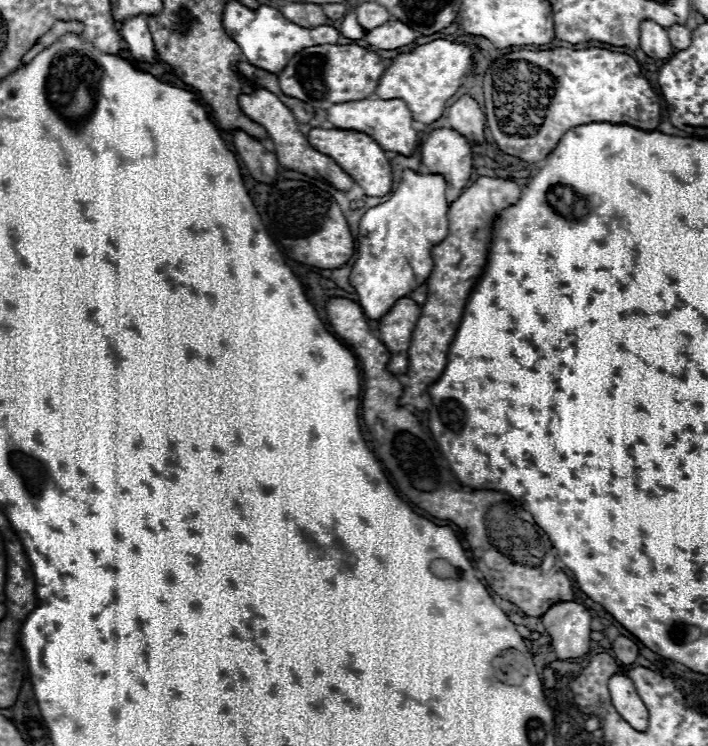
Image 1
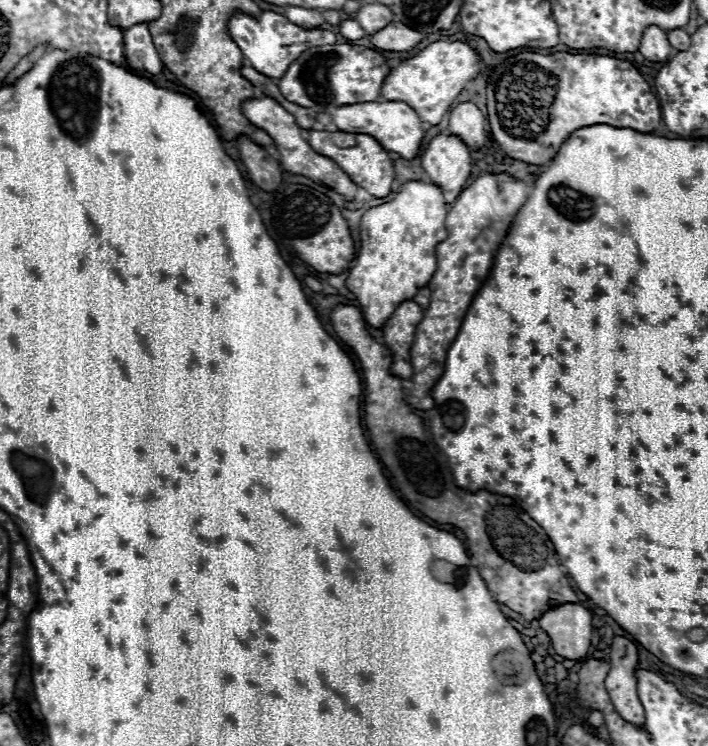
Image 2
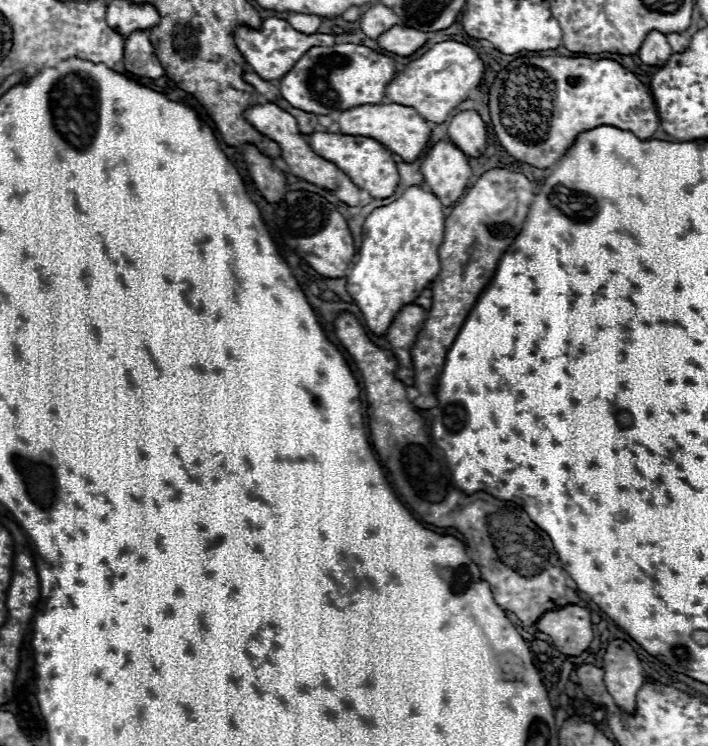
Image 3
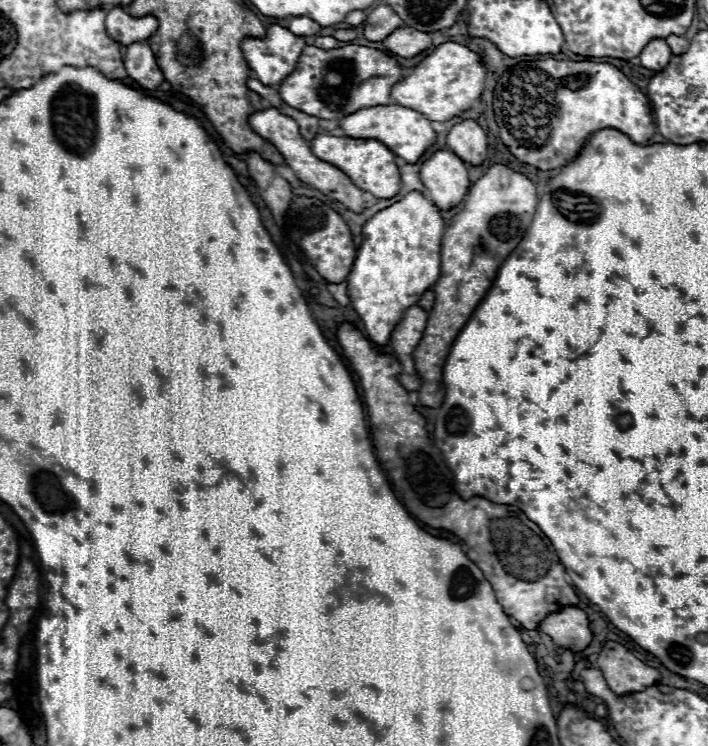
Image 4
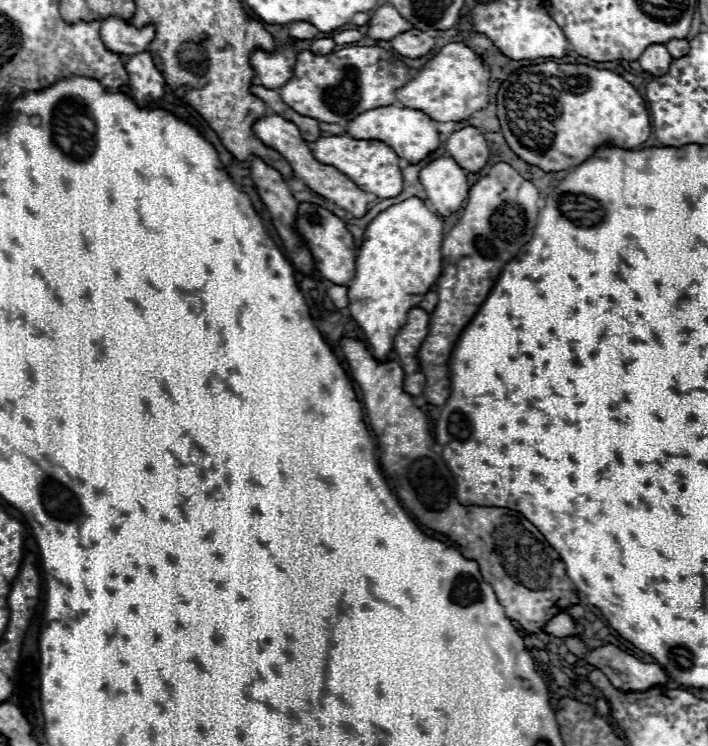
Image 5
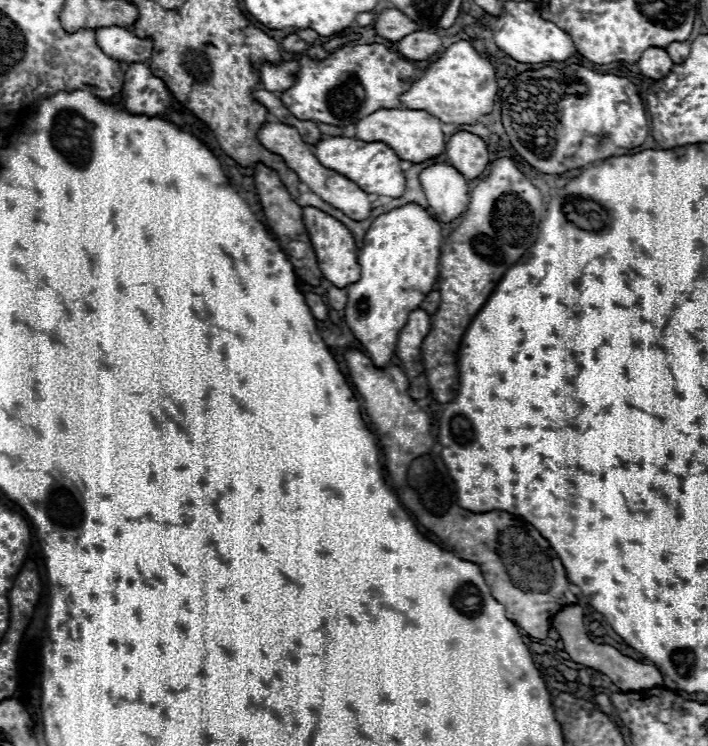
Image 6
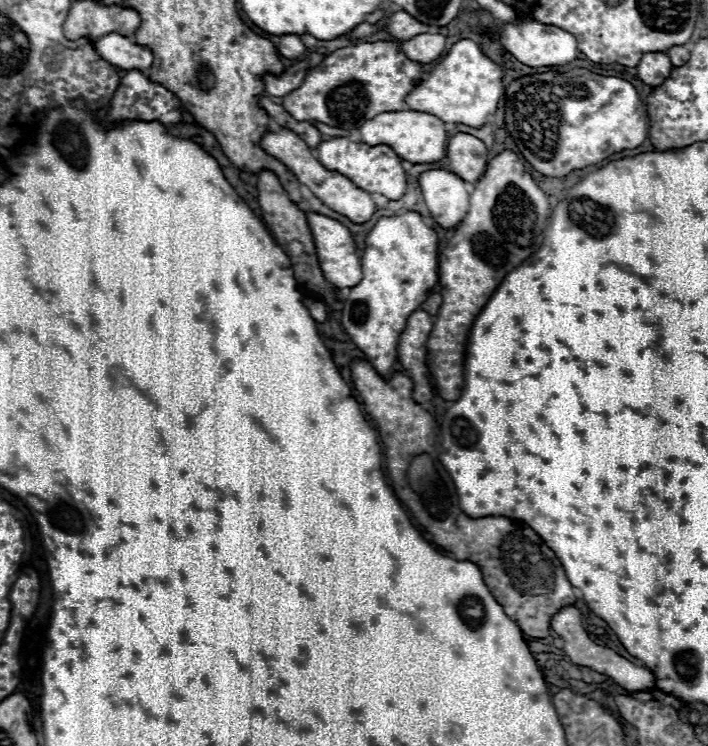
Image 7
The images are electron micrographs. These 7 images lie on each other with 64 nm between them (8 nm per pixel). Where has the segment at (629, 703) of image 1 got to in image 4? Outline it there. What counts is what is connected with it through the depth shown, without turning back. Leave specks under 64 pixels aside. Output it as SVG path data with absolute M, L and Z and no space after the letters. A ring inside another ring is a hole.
M612 642L600 652L600 670L616 696L630 696L660 680L656 668L640 662L626 646Z

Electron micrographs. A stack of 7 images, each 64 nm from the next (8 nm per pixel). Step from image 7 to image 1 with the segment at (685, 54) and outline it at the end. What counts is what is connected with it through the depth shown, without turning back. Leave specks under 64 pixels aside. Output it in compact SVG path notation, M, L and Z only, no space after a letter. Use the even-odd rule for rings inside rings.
M674 24L674 26L668 28L668 36L670 36L670 42L672 42L674 48L684 50L684 48L690 46L692 32L690 32L686 26L682 26L682 24Z

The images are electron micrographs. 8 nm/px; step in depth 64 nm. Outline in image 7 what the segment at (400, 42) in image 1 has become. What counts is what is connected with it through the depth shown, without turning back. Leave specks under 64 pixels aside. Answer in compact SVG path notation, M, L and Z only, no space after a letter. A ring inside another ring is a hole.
M418 34L402 42L402 52L414 62L432 62L446 50L442 34Z

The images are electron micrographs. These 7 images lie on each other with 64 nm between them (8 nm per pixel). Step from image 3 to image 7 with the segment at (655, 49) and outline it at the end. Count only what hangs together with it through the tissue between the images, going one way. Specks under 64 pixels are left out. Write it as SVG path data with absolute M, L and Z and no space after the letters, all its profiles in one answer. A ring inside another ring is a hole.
M646 52L636 68L638 68L638 78L644 84L660 86L668 78L672 70L672 62L664 52Z

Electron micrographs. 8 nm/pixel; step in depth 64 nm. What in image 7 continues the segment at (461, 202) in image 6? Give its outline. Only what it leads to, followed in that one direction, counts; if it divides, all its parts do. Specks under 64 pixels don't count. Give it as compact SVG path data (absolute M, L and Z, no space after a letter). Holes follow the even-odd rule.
M438 168L422 172L418 182L432 218L442 228L452 228L466 216L470 194L460 176Z

